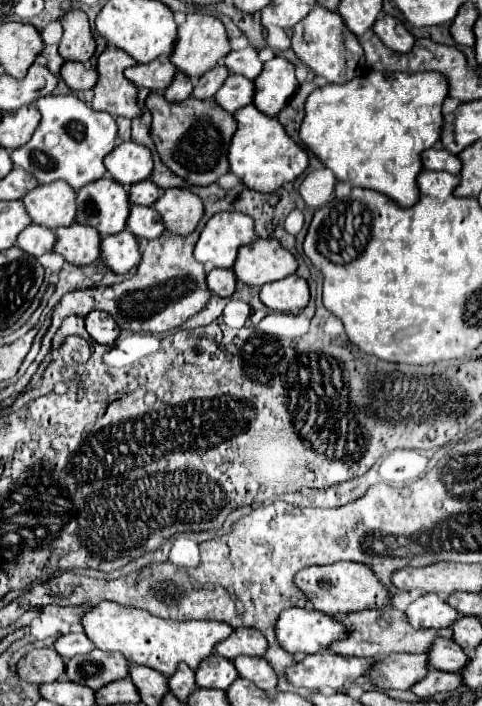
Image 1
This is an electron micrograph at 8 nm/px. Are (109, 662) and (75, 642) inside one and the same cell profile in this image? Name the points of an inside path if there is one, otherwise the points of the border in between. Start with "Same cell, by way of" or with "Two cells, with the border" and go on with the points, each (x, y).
Two cells, with the border (66, 661), (70, 660), (72, 657), (75, 657), (76, 655), (90, 653), (90, 651), (93, 651), (95, 648)

